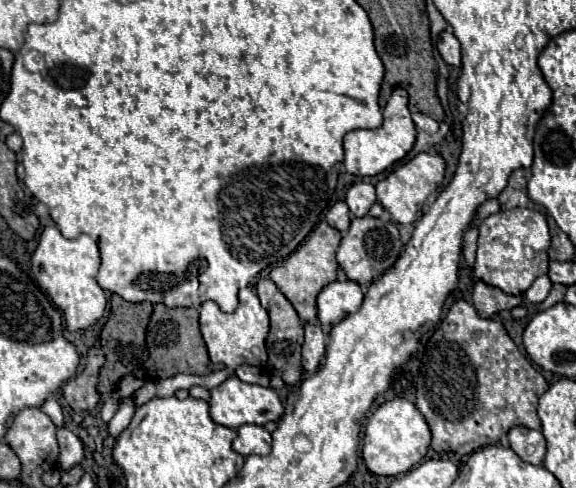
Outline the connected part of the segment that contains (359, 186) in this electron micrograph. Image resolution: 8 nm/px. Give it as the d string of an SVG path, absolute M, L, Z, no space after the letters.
M356 183L346 193L346 205L354 217L368 215L374 203L376 203L376 193L374 193L374 185L370 183Z

